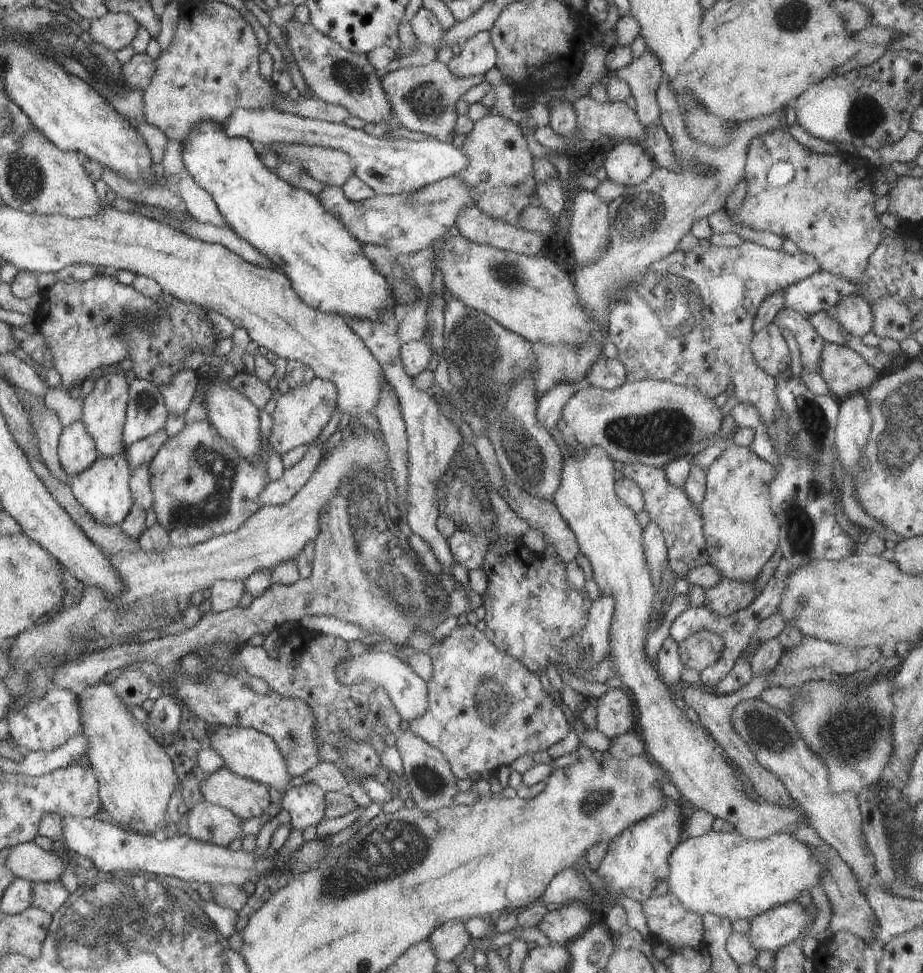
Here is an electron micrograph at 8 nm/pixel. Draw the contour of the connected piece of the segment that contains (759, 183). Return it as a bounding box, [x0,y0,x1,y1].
[730,126,884,281]

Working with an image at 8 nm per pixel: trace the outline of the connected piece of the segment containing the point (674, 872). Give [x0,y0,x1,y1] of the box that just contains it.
[669,830,827,923]

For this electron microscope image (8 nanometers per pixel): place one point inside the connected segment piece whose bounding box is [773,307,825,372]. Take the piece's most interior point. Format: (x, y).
(810, 343)

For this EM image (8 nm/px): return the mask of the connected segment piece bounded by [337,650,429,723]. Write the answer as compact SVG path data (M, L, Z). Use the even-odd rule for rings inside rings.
M385 650L363 655L351 654L337 668L337 679L343 685L360 684L364 681L370 681L384 687L398 714L409 723L420 718L428 710L427 681L422 680L414 672L414 669L404 660L402 655L395 656Z

